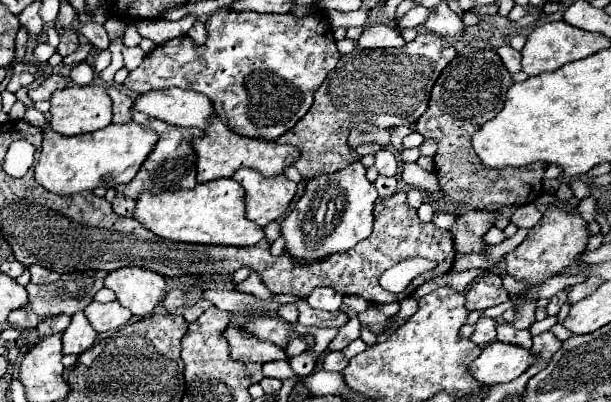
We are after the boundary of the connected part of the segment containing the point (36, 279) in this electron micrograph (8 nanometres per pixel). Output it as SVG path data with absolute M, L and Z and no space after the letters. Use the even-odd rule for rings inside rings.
M32 264L32 266L28 266L28 270L32 274L30 282L34 282L34 284L50 284L50 282L56 282L60 278L58 272L48 270L48 268L40 266L40 264Z

